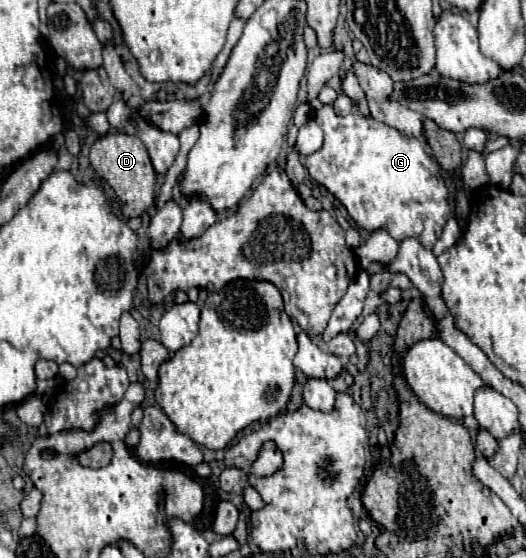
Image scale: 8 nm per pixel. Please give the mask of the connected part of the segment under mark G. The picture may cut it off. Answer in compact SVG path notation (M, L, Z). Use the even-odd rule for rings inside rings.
M353 103L351 115L345 117L338 116L332 106L323 105L316 111L315 119L325 133L325 141L323 147L317 153L309 155L305 161L309 175L325 185L347 207L349 215L359 227L367 231L385 227L395 241L401 241L405 237L419 237L423 247L431 249L441 235L443 225L447 223L451 209L447 205L447 187L443 179L437 179L439 165L425 153L425 145L419 139L373 119L371 115L361 117L357 103Z

